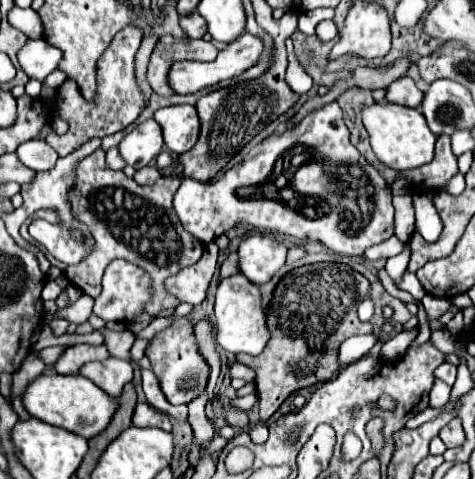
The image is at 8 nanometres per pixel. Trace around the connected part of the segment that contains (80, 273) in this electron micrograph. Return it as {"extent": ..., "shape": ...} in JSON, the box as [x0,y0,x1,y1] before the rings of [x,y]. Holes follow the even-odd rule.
{"extent":[44,148,204,316],"shape":[[[98,148],[94,154],[86,156],[78,168],[76,168],[78,180],[70,192],[70,204],[74,216],[88,226],[92,232],[96,244],[92,252],[76,266],[64,265],[62,262],[50,256],[44,250],[46,258],[51,265],[60,267],[64,270],[63,274],[72,284],[76,284],[84,294],[96,298],[102,290],[102,274],[106,266],[116,260],[124,258],[140,268],[144,268],[150,274],[152,280],[152,300],[144,310],[150,316],[158,316],[158,312],[176,308],[180,304],[178,298],[168,294],[164,290],[164,280],[176,272],[180,272],[186,266],[196,264],[202,254],[204,254],[204,244],[198,242],[192,234],[188,234],[182,226],[180,220],[174,212],[172,198],[174,192],[178,190],[182,178],[180,176],[160,176],[158,182],[152,186],[140,186],[134,182],[134,178],[128,178],[122,170],[110,170],[104,160],[104,150]],[[148,220],[156,226],[148,226],[148,230],[140,230],[138,222]]]}

